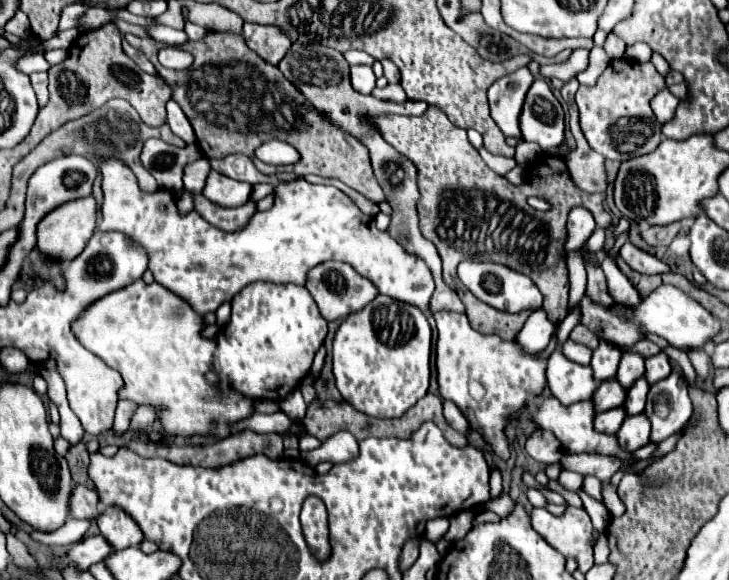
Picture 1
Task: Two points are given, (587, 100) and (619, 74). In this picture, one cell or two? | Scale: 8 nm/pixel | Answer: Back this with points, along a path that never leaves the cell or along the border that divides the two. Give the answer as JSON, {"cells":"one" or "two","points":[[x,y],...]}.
{"cells":"one","points":[[605,89]]}

